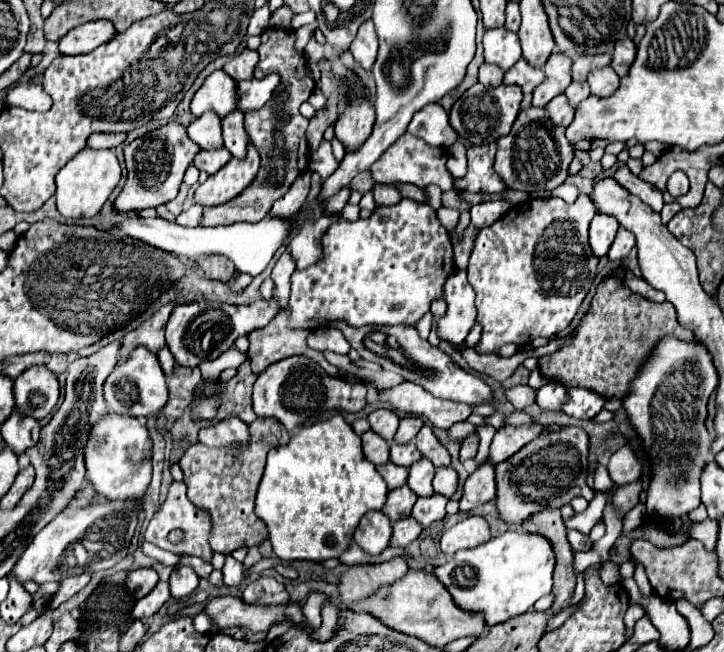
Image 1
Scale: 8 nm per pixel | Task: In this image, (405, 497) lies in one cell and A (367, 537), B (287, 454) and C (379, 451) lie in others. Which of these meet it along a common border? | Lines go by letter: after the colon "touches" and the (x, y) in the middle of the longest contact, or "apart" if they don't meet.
A: touches (387, 516)
B: touches (386, 501)
C: apart

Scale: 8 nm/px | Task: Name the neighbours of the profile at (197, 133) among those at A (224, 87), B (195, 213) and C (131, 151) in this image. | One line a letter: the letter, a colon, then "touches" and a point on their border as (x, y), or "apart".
A: touches (211, 112)
B: apart
C: touches (192, 139)

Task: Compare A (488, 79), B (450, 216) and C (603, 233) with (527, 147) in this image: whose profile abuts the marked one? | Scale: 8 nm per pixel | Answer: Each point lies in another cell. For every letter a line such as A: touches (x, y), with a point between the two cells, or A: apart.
A: apart
B: apart
C: apart

